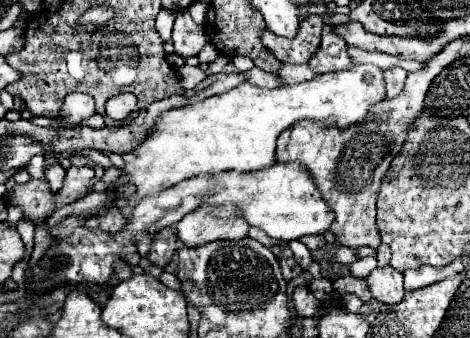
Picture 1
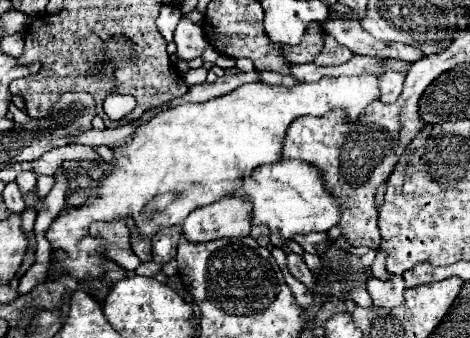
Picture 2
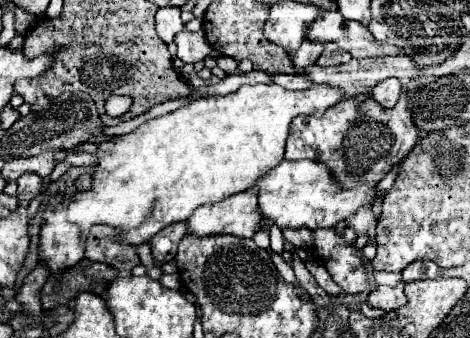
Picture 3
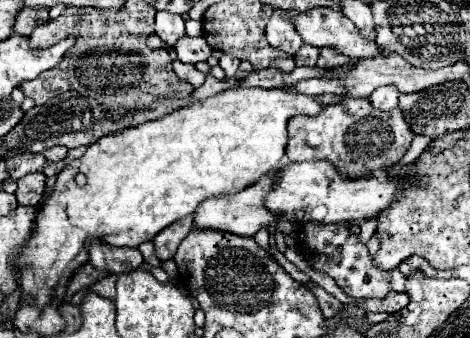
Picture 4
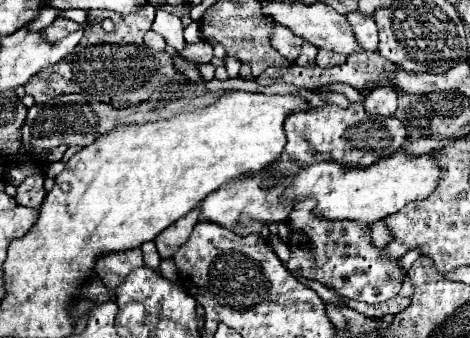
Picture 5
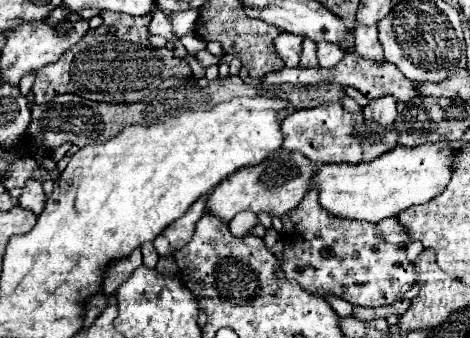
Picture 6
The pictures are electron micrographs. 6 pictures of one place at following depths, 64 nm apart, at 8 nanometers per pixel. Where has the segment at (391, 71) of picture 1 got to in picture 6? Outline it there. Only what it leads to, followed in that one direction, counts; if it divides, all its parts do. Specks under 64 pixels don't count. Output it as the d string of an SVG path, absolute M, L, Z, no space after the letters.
M380 96L376 100L370 100L368 106L362 108L364 118L376 120L382 126L392 126L396 120L396 100L392 96Z

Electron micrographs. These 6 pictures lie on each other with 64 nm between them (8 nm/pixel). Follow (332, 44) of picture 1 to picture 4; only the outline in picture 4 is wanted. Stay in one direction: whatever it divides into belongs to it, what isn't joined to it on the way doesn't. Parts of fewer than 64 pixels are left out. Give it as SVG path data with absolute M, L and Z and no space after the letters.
M322 48L320 52L320 58L318 58L318 68L324 68L324 70L330 70L330 68L340 68L340 66L346 66L350 62L348 56L336 52L336 48Z

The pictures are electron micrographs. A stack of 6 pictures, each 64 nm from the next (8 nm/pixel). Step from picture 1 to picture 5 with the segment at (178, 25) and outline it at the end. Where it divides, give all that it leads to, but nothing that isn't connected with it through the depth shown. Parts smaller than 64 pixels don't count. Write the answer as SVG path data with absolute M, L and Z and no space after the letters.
M200 40L200 42L194 42L194 44L186 44L184 50L180 52L180 56L184 60L192 60L196 64L204 64L204 62L212 60L212 46L206 40Z

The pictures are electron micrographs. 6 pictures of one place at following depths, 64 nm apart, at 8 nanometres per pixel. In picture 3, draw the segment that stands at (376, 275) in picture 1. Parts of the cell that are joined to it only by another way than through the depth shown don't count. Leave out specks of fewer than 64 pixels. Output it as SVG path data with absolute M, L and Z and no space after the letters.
M400 282L400 284L396 284L396 286L376 286L376 288L368 294L368 304L370 304L372 308L382 308L382 310L386 310L386 312L404 306L404 304L406 304L404 282Z

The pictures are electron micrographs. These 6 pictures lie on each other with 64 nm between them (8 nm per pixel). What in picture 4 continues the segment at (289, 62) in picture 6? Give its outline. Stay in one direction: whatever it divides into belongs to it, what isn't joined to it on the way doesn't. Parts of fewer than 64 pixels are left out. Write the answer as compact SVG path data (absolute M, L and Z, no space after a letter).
M276 8L266 26L266 38L270 46L280 48L290 56L294 56L298 48L302 46L300 34L296 32L296 28L292 28L292 12L296 10L278 10Z

